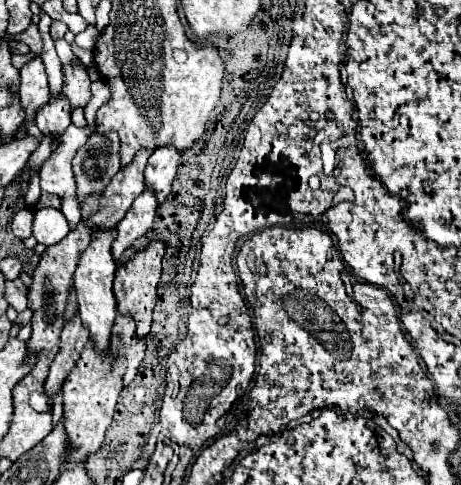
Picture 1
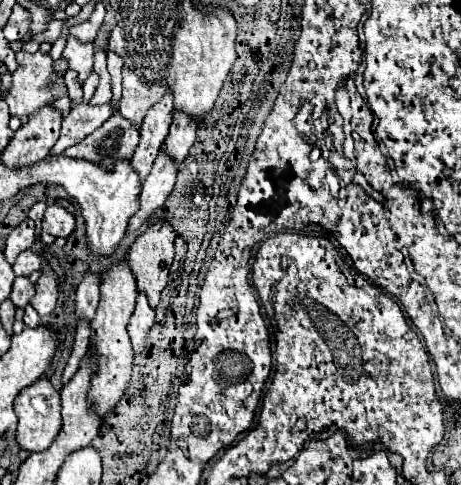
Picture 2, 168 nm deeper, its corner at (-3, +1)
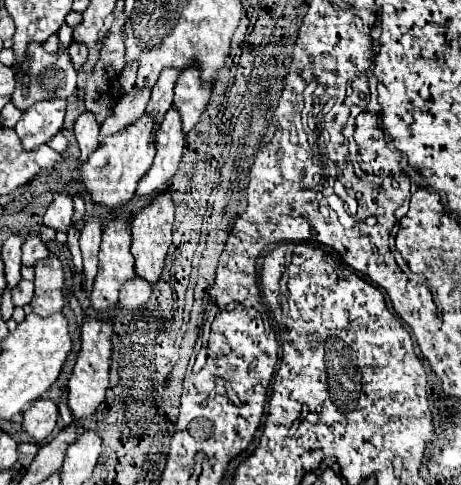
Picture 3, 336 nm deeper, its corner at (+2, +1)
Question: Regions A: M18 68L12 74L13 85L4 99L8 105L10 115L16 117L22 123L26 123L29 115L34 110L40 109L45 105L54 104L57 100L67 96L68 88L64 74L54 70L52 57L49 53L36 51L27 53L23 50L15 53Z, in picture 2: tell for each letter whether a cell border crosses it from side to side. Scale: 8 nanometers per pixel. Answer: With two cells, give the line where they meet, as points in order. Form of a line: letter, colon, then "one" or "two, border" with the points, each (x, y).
A: one

